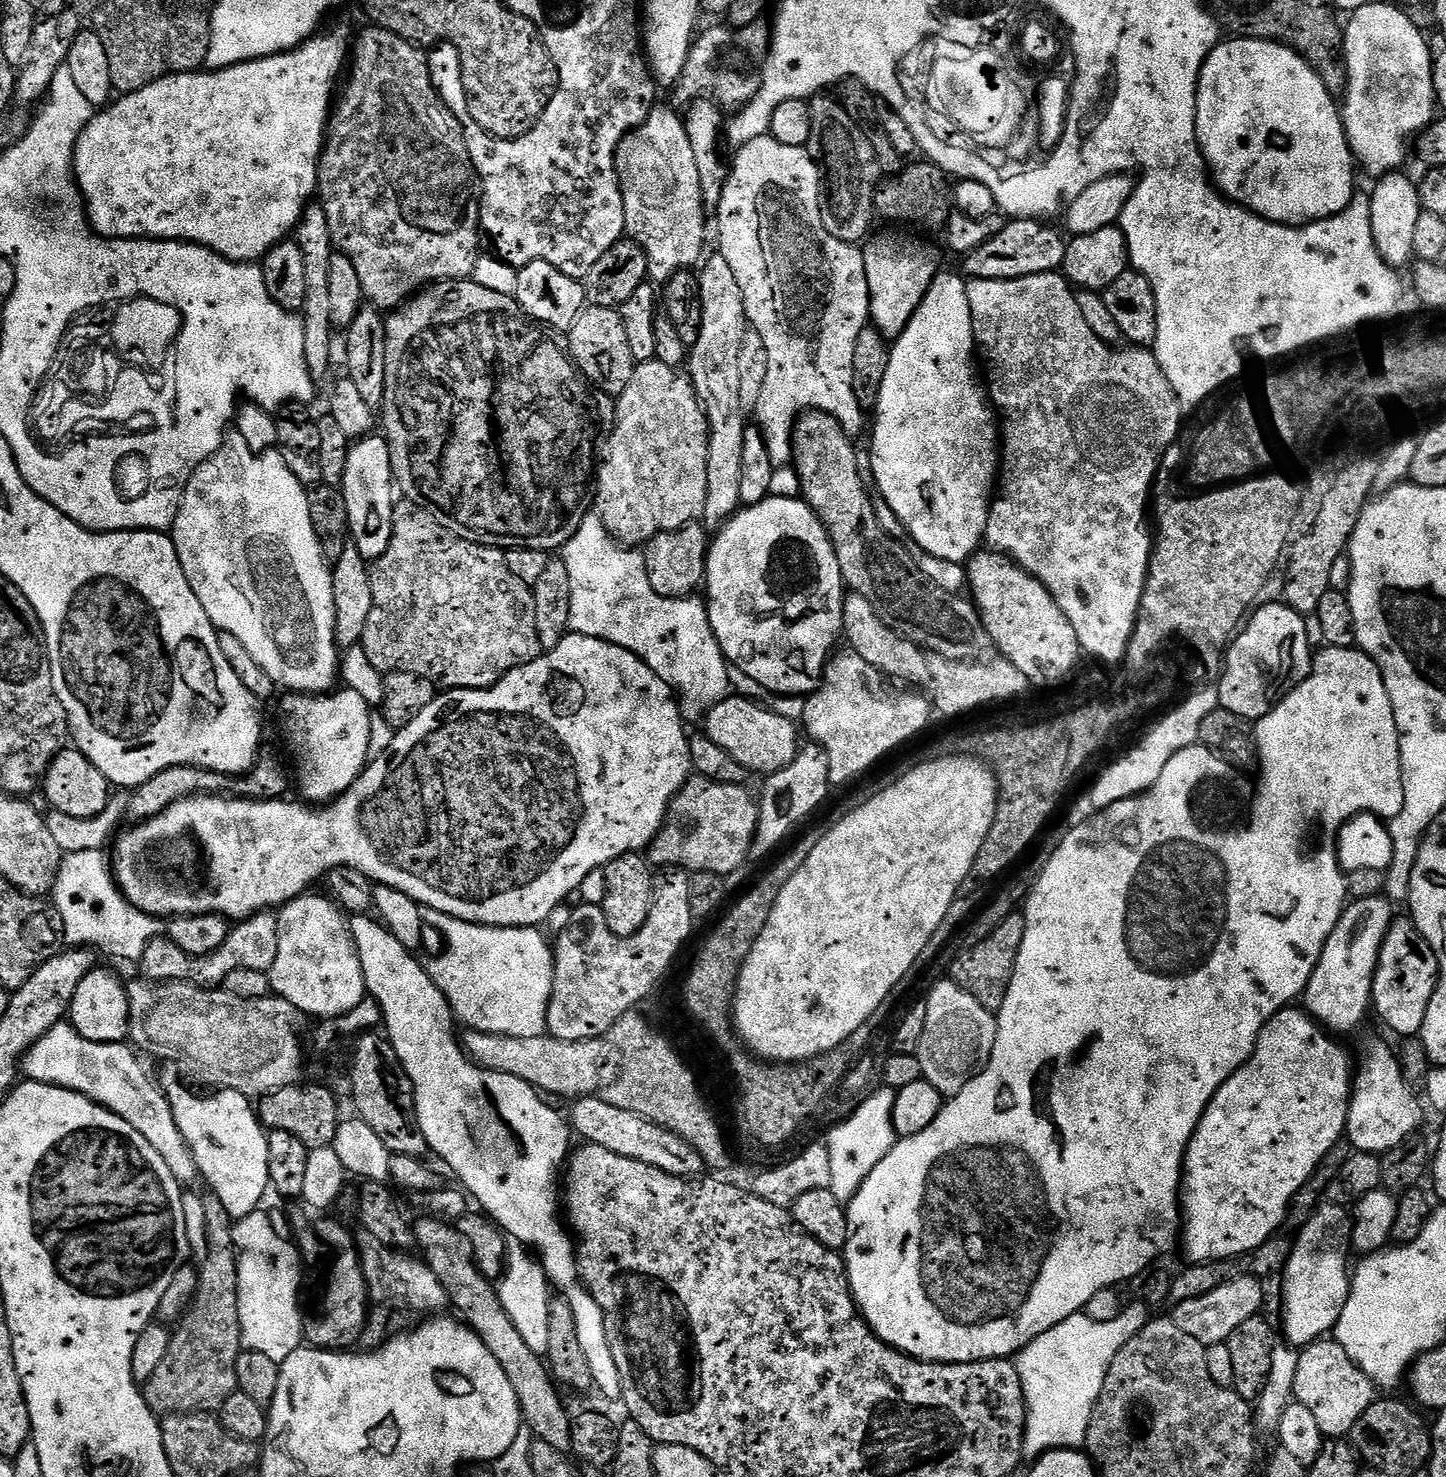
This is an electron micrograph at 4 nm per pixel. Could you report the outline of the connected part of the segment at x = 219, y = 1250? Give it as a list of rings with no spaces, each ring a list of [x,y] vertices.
[[[211,1190],[203,1193],[208,1253],[198,1268],[196,1294],[172,1332],[170,1350],[158,1370],[142,1385],[144,1400],[157,1414],[170,1412],[215,1413],[237,1392],[236,1363],[242,1351],[238,1318],[238,1259],[232,1243],[233,1219]]]

